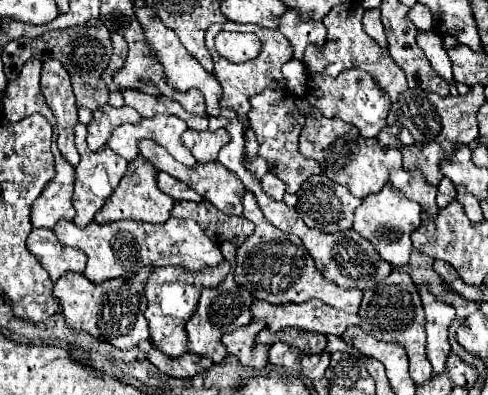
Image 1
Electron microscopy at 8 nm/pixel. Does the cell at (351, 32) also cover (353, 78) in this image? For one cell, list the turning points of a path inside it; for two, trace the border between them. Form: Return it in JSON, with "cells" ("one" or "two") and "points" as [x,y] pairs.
{"cells":"two","points":[[326,74],[330,75],[330,77],[337,77],[342,71],[358,68],[369,73],[380,87]]}

